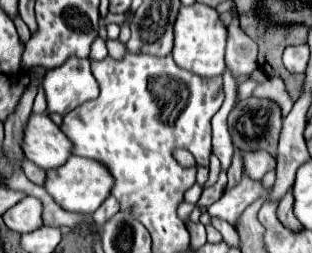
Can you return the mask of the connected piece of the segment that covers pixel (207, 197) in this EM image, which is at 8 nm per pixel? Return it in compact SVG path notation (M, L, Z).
M221 172L221 174L219 174L217 184L215 184L215 186L211 186L211 188L207 188L207 190L203 190L203 194L201 194L201 198L199 198L197 206L199 206L199 208L209 208L213 202L217 202L217 200L223 196L225 184L227 184L227 174L225 174L225 172Z

